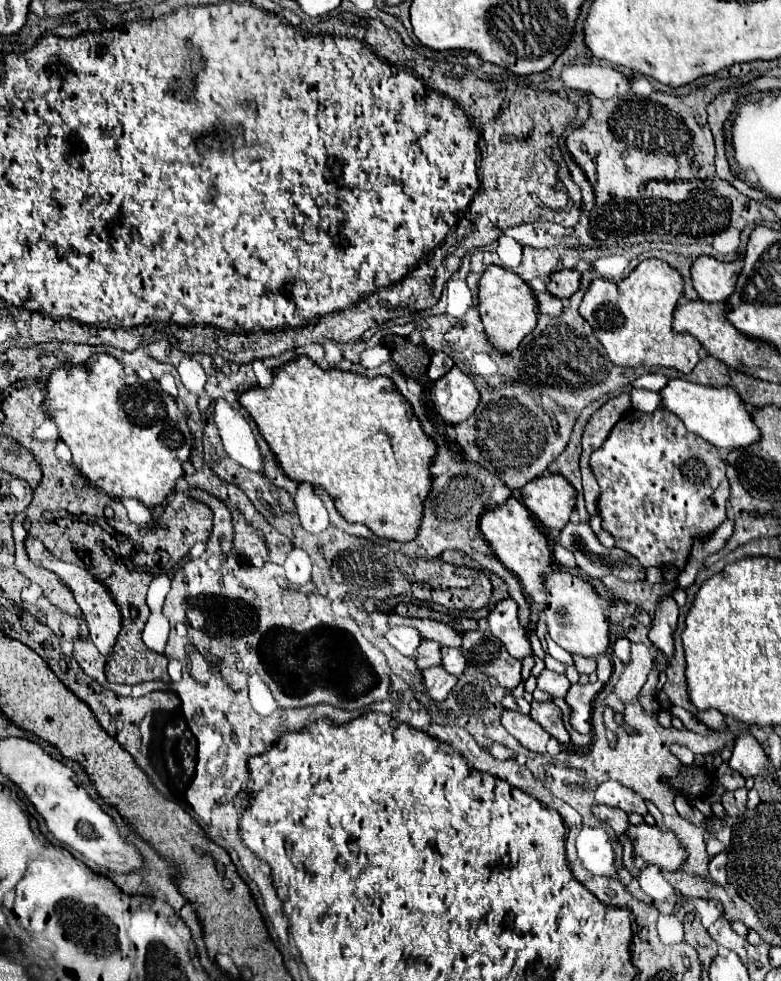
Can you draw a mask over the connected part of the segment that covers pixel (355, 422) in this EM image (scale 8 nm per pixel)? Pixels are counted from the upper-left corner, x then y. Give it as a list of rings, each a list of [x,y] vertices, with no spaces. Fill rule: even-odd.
[[[298,356],[276,370],[272,386],[242,392],[240,404],[258,424],[262,438],[270,444],[282,470],[296,482],[322,486],[348,522],[366,524],[376,536],[398,542],[410,542],[418,536],[424,500],[432,490],[430,466],[438,446],[426,436],[420,420],[412,414],[412,408],[388,376],[366,378],[338,368],[322,370],[310,358]]]

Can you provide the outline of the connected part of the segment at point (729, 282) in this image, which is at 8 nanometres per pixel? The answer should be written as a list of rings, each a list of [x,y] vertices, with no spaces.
[[[700,256],[692,264],[692,282],[698,296],[706,302],[726,302],[736,288],[736,278],[744,262],[720,262],[710,256]]]

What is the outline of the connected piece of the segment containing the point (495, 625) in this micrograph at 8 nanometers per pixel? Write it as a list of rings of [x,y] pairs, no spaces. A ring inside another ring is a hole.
[[[506,598],[506,600],[498,602],[498,606],[490,612],[488,622],[490,622],[490,632],[498,640],[504,642],[506,650],[514,658],[522,660],[526,656],[534,656],[530,638],[528,638],[528,630],[518,620],[518,606],[514,600]]]

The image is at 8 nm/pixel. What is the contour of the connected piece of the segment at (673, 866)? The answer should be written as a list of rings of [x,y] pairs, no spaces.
[[[642,822],[638,826],[630,826],[626,834],[634,844],[634,854],[638,854],[648,864],[656,864],[662,870],[676,872],[688,858],[684,846],[668,828],[662,830],[658,826]]]

